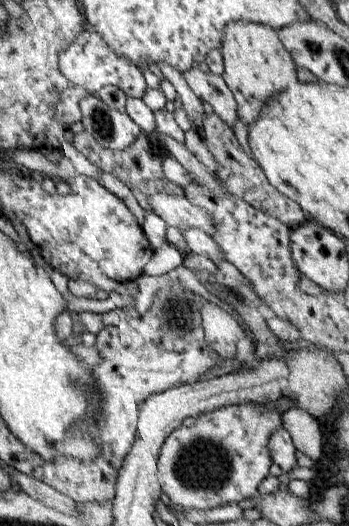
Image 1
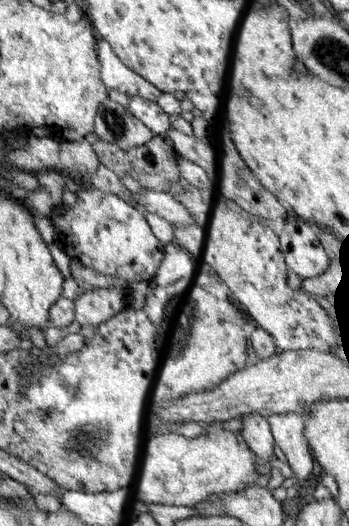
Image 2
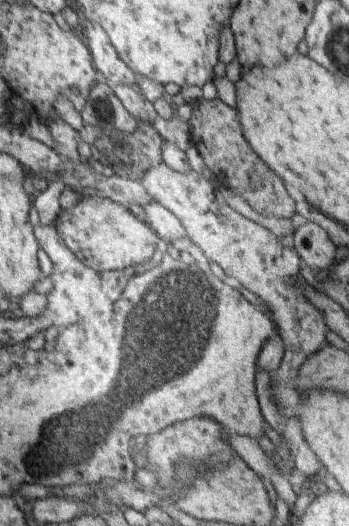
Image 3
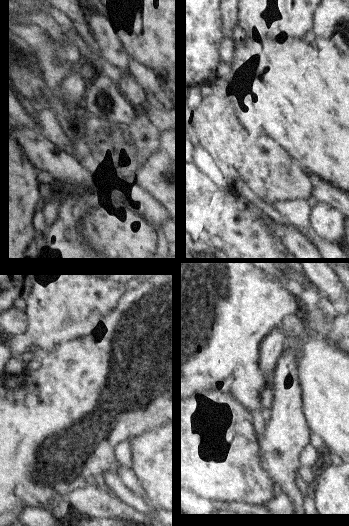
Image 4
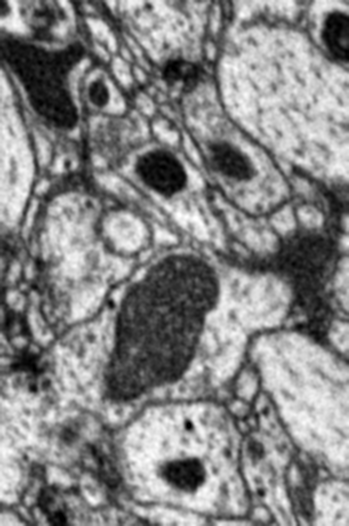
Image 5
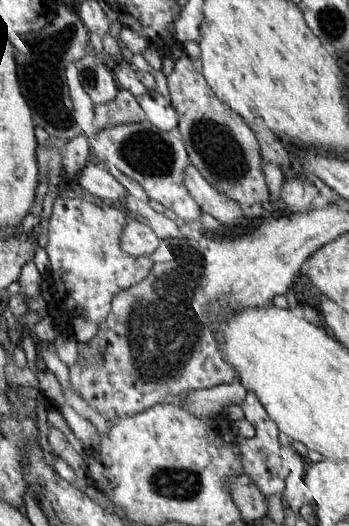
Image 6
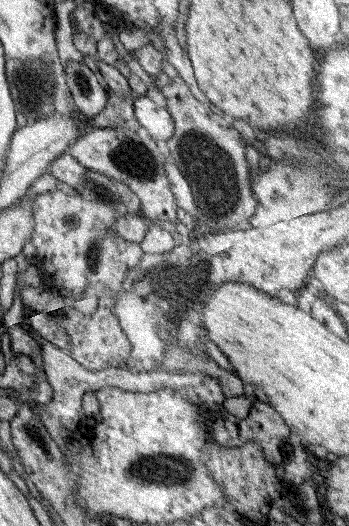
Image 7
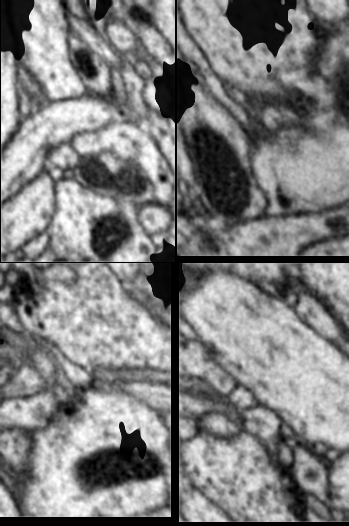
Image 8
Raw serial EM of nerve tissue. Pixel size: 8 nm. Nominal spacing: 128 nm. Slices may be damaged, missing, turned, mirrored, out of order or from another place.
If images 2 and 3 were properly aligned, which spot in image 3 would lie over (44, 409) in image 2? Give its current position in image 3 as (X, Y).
(32, 406)

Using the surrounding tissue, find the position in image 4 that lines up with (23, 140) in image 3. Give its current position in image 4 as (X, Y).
(27, 141)

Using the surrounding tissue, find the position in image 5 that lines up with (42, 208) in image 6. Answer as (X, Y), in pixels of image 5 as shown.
(35, 198)

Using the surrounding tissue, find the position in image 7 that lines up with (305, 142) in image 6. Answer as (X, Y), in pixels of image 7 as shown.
(301, 157)

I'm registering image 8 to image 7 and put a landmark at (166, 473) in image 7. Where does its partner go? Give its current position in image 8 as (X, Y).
(151, 468)

